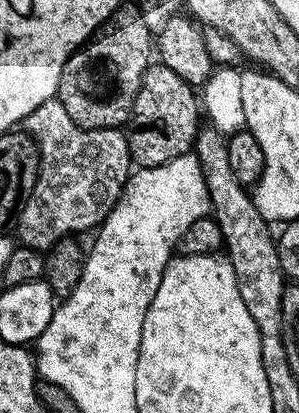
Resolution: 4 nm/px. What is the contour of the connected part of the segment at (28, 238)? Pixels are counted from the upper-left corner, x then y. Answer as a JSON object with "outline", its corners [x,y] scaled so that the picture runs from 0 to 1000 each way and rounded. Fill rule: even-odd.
{"outline":[[[177,237],[137,245],[110,274],[97,274],[70,300],[74,315],[117,339],[130,368],[130,426],[117,455],[90,492],[64,511],[57,552],[64,550],[60,586],[84,598],[107,598],[114,608],[161,610],[184,586],[224,571],[261,571],[261,559],[328,552],[344,528],[368,516],[378,496],[411,465],[425,446],[425,429],[445,412],[438,373],[425,329],[395,308],[365,312],[284,312],[264,308],[217,274],[217,254],[201,240]]]}

